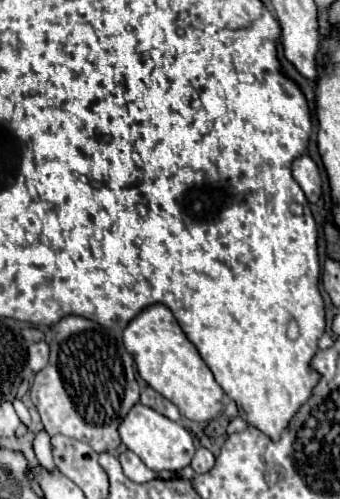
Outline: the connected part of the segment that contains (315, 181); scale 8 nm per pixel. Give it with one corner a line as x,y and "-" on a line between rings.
302,155
292,163
292,173
298,185
302,187
306,199
310,203
316,203
322,195
322,177
318,171
318,165
308,155

